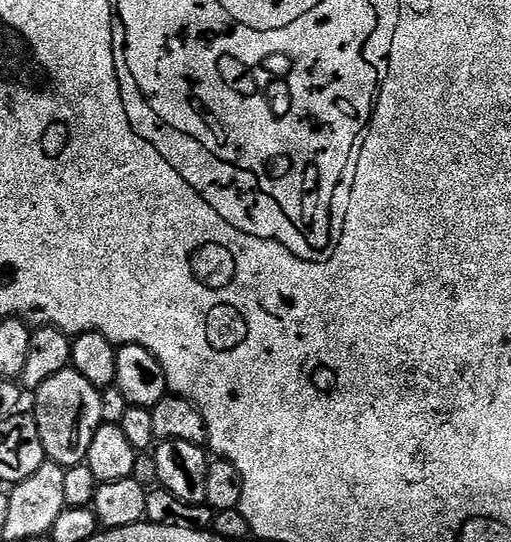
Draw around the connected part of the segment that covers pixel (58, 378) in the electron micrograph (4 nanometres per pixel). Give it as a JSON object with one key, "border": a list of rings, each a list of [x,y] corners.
{"border":[[[68,366],[55,376],[43,379],[37,388],[32,415],[40,427],[40,438],[44,442],[46,455],[65,469],[74,468],[85,461],[88,446],[92,446],[92,438],[104,422],[102,392],[74,366]]]}

